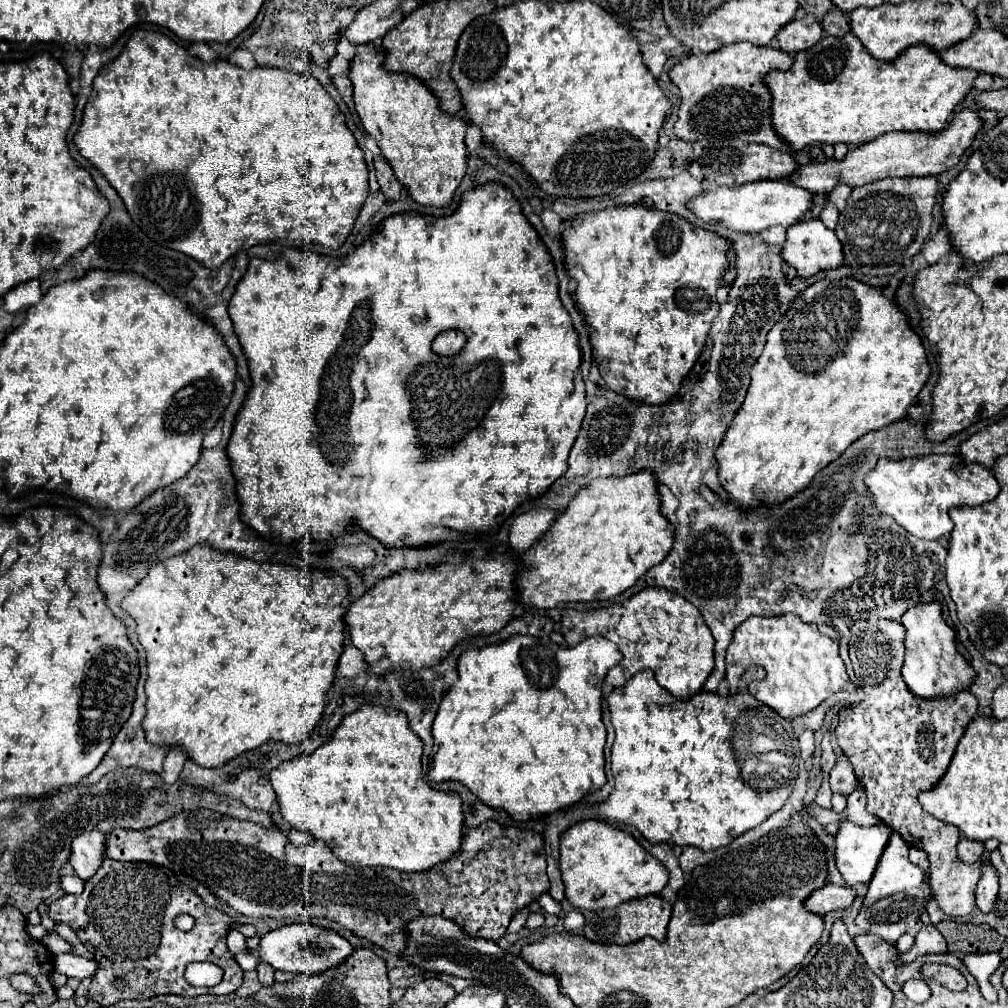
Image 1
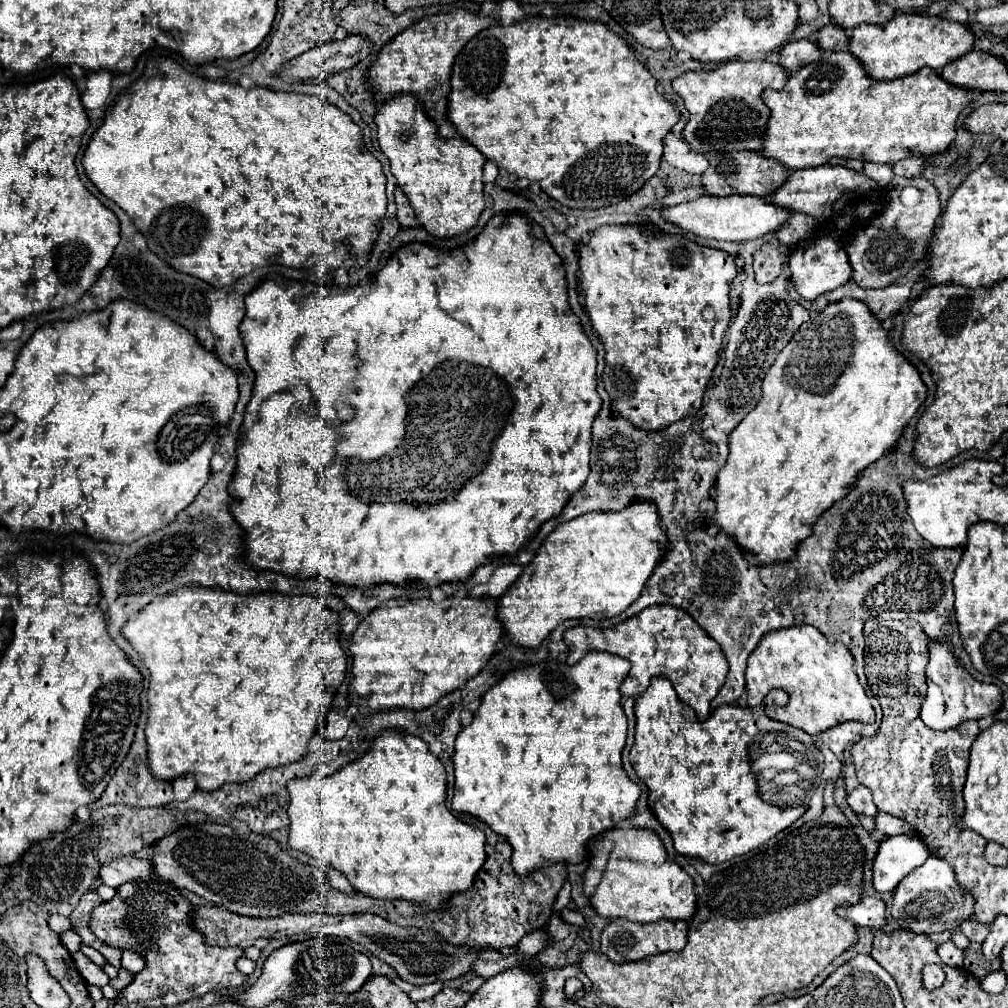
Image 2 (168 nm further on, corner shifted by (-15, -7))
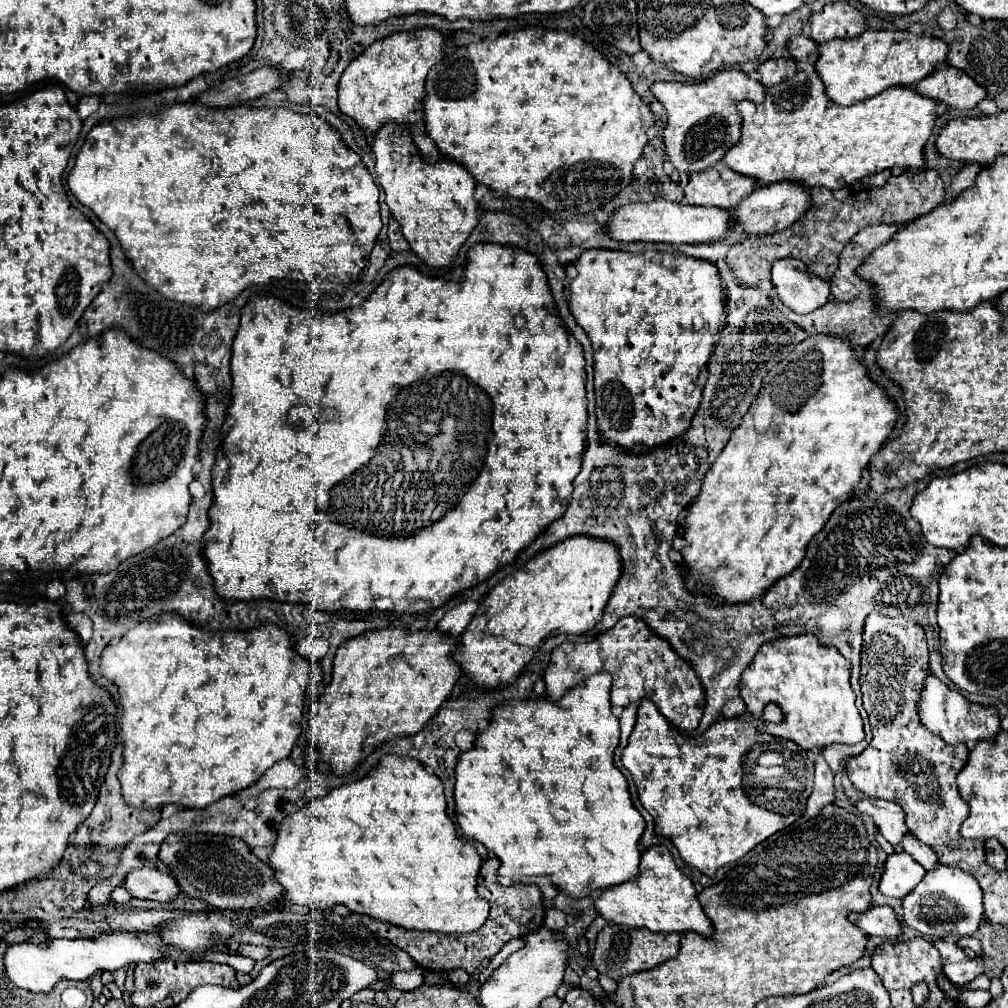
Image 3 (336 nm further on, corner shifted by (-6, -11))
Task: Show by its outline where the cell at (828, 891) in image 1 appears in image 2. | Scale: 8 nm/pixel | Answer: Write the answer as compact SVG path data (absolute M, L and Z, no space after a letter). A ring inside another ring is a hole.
M863 895L859 905L847 907L845 917L849 921L853 921L855 925L859 925L859 927L875 927L875 929L881 929L887 923L887 919L885 919L885 901L879 899L879 897Z

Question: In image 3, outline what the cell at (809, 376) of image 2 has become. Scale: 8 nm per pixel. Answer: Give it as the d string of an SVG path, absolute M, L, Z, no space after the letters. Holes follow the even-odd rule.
M818 333L818 335L810 335L804 341L800 341L788 353L788 357L784 361L776 363L774 369L770 369L766 373L758 397L750 405L750 409L744 415L742 423L732 431L728 445L722 449L722 453L718 455L718 459L708 469L706 477L702 479L700 495L690 505L690 513L688 513L686 523L684 523L684 529L686 529L686 535L684 535L686 547L682 549L684 567L686 567L686 573L688 573L688 579L686 579L688 581L688 587L694 589L694 591L710 593L718 601L738 603L738 601L750 601L750 599L756 599L756 597L764 595L764 591L774 581L778 581L780 577L792 573L802 563L806 545L810 543L810 539L826 525L826 521L832 515L832 511L842 501L846 501L850 497L850 493L854 491L854 487L860 483L862 469L868 467L870 459L878 453L878 449L882 447L882 443L886 441L886 437L892 433L896 421L898 421L898 407L896 407L896 403L890 399L890 395L876 381L872 381L868 377L868 369L866 369L864 361L856 357L856 351L854 351L852 341L848 339L848 335Z

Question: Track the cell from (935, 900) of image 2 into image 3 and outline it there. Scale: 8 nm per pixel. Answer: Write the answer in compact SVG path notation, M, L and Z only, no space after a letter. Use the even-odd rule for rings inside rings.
M936 865L932 871L926 871L922 881L902 899L904 925L920 931L924 937L950 937L950 935L972 935L982 921L982 891L978 881L964 873L962 869Z

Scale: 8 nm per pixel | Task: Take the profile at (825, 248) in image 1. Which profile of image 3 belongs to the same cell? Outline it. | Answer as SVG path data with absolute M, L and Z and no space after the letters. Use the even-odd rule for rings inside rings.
M798 259L774 261L772 283L782 303L796 313L810 313L830 297L830 281L810 273Z

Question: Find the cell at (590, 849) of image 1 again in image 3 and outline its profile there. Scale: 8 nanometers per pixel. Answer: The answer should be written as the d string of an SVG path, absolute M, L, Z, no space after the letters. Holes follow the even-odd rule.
M652 845L642 853L638 877L626 883L608 887L602 895L594 901L596 911L612 923L628 925L628 927L646 927L654 933L686 933L696 931L704 937L712 935L712 923L706 919L692 881L676 867L670 851L664 845Z

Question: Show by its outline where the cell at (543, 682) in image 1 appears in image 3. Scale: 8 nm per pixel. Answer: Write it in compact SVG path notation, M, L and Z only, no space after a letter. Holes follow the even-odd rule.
M596 673L588 679L584 679L578 687L572 688L559 701L552 702L546 697L536 699L512 699L506 703L498 703L492 709L490 723L484 731L480 731L474 739L472 749L462 751L456 761L456 785L454 785L454 801L456 801L456 823L466 833L468 839L474 839L482 843L488 851L492 851L500 859L498 869L498 883L502 885L516 885L516 883L536 883L540 885L542 893L550 899L558 893L558 889L566 891L572 897L584 897L592 889L606 889L624 881L630 881L638 873L640 863L640 851L638 851L638 839L646 827L644 817L636 811L626 777L614 767L614 749L618 747L620 739L620 727L618 719L612 715L610 705L610 687L612 687L612 675L610 673Z

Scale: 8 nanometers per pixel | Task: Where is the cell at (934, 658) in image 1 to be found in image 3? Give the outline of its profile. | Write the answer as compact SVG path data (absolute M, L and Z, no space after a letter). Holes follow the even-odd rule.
M928 673L922 695L918 701L918 717L926 729L940 735L946 743L966 743L972 747L974 743L982 739L994 739L994 735L1000 731L1000 717L994 705L980 705L968 701L958 689L950 689L946 683L942 683L934 673Z

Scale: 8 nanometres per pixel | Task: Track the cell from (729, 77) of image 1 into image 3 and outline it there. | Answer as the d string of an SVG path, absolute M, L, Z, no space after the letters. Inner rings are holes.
M722 69L698 83L654 83L652 93L668 111L664 145L670 161L678 171L694 173L720 163L740 141L742 117L736 105L742 99L762 103L766 87L762 87L758 79L748 77L742 69Z

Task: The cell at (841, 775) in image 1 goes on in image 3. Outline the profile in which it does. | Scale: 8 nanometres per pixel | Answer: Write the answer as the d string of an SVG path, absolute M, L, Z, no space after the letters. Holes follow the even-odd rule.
M860 799L858 803L854 803L854 807L858 813L868 815L876 823L878 831L892 845L898 845L904 833L908 831L904 823L904 811L902 807L896 807L896 803L882 799Z

